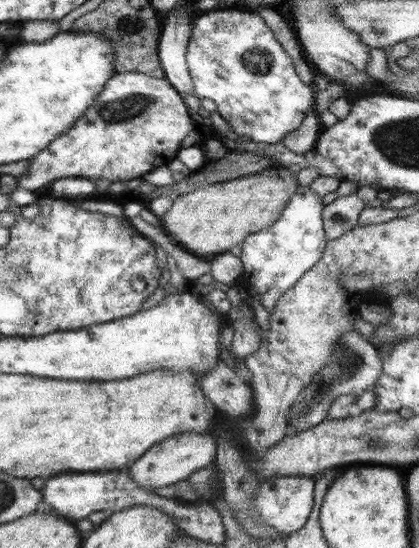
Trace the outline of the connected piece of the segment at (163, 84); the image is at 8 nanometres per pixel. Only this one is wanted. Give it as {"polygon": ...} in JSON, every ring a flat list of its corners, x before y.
{"polygon":[[138,72,115,73,86,113,66,133,49,143,36,157,28,159,29,168,27,173,17,179,16,189,28,189,38,193,36,189,48,187,62,177,84,177,94,181,104,179,111,183,126,182,142,178,160,165,168,165,177,159,182,141,188,137,188,133,199,127,191,118,189,107,180,94,165,77,157,78]]}

